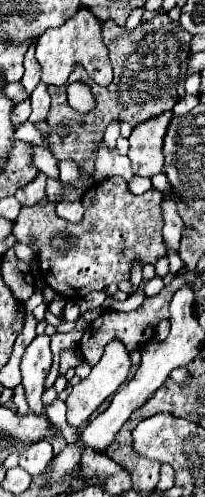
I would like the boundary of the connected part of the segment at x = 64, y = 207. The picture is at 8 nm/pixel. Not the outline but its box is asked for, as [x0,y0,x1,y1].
[56,202,84,222]

